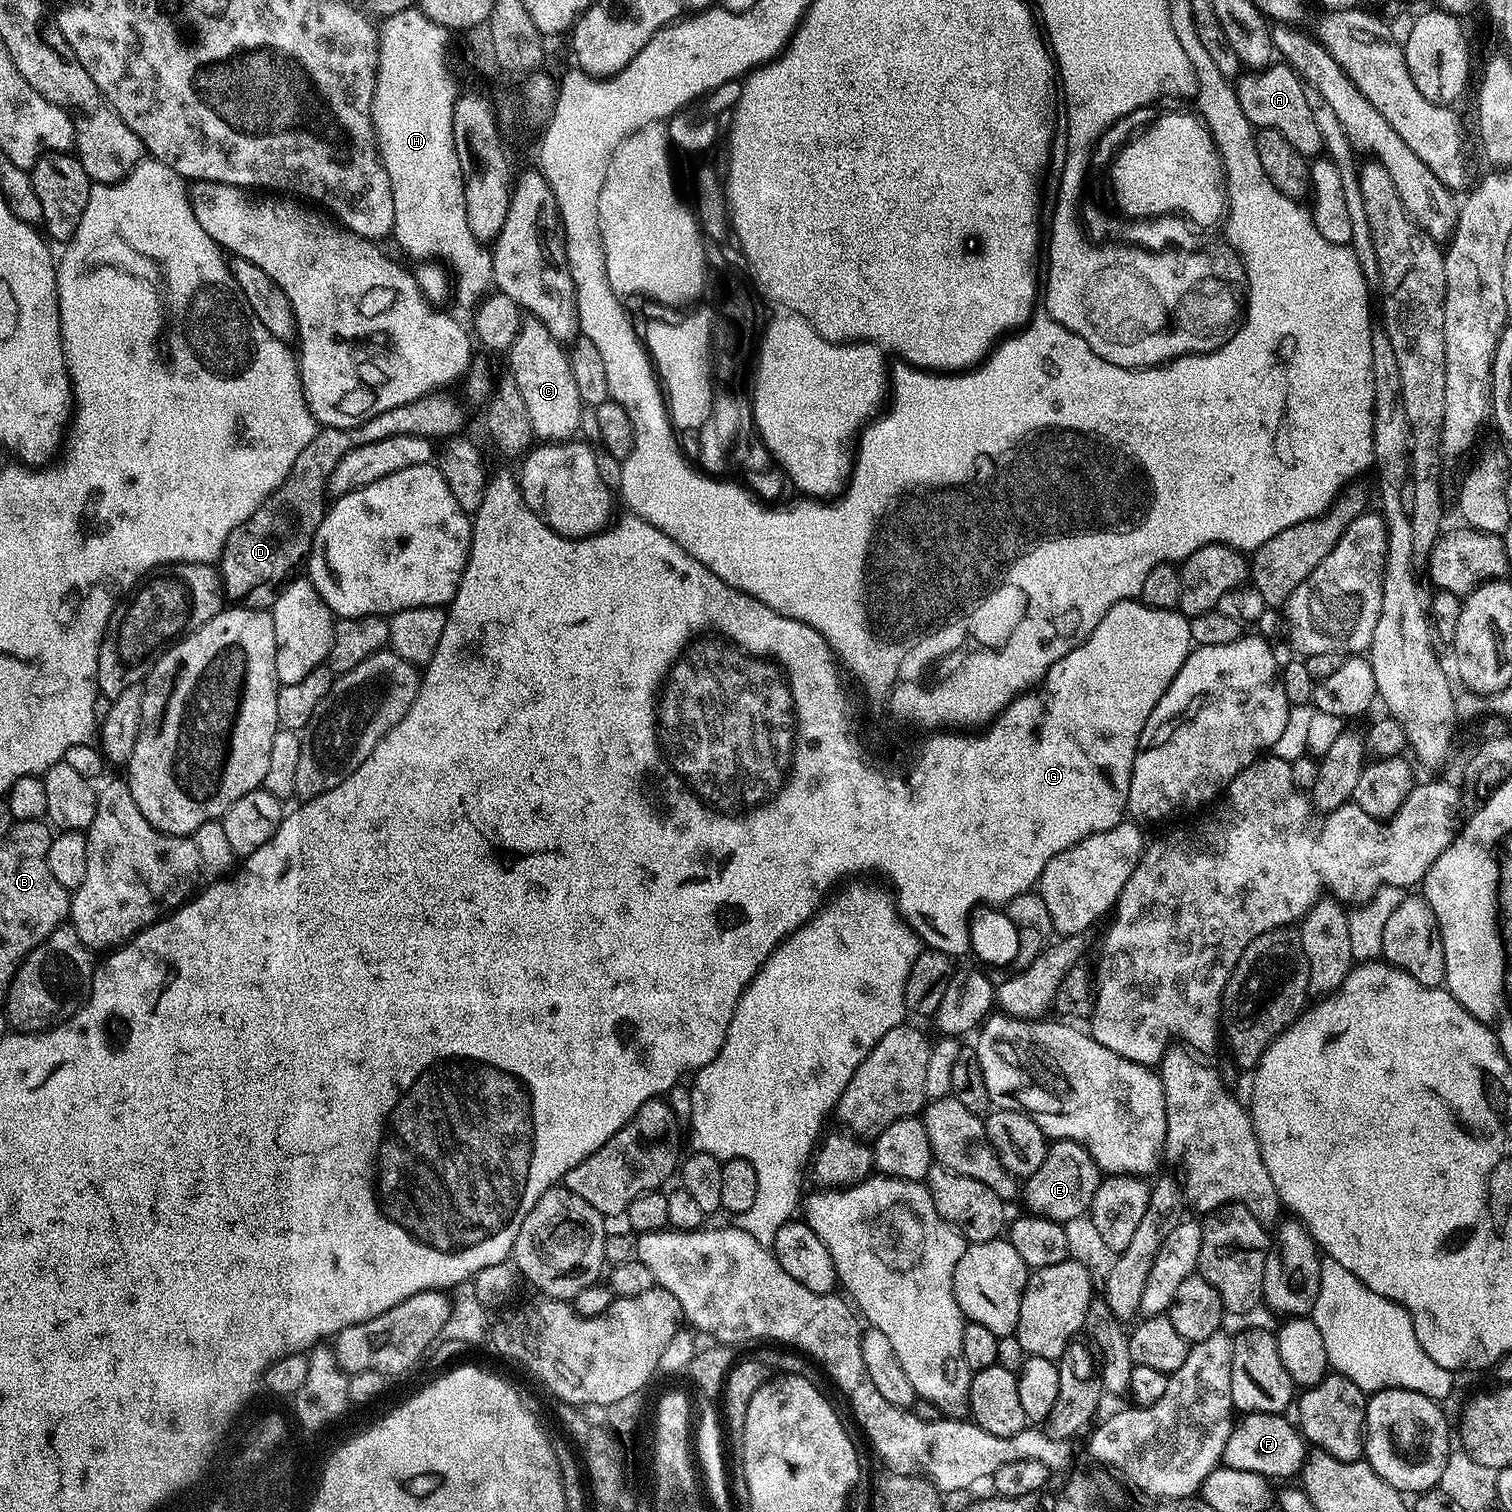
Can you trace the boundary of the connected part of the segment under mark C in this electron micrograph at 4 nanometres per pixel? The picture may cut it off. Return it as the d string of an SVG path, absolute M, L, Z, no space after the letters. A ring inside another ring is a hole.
M535 318L520 322L520 333L514 338L506 353L510 375L518 382L526 410L530 414L533 437L544 442L567 442L580 432L579 418L585 406L578 394L578 382L574 382L574 370L570 370L565 345L555 340L546 326Z

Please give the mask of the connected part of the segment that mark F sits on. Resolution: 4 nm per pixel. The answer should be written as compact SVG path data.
M1249 1412L1235 1421L1222 1461L1223 1467L1234 1470L1250 1470L1269 1478L1275 1476L1295 1477L1304 1466L1306 1441L1297 1425L1288 1421L1284 1414Z

